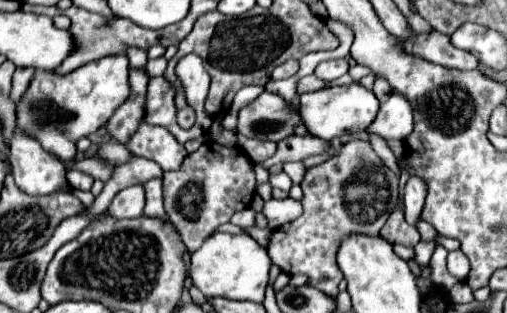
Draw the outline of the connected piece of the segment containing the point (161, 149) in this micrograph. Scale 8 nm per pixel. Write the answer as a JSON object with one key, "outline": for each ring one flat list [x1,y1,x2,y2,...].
{"outline":[[141,124,137,132,125,142,125,146,135,156,155,160,163,170,179,170,187,156,183,144,179,144,167,130,149,124]]}

